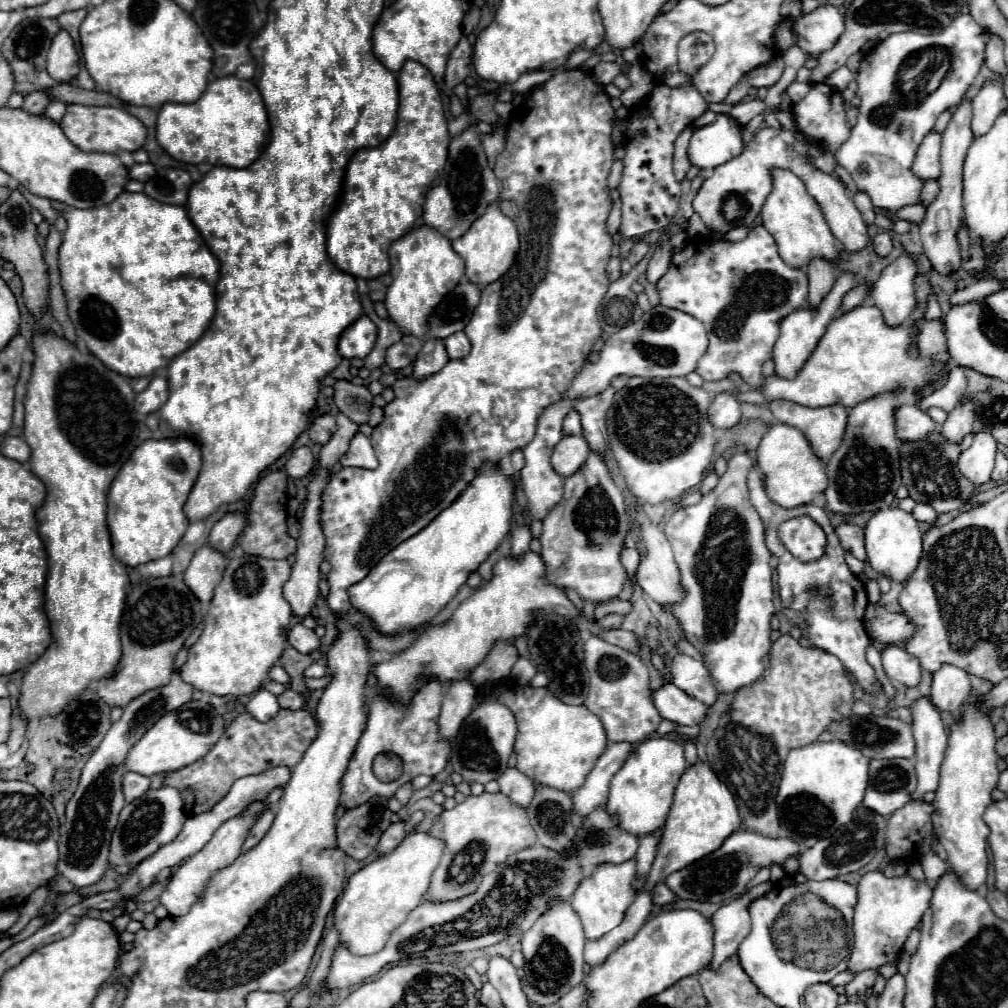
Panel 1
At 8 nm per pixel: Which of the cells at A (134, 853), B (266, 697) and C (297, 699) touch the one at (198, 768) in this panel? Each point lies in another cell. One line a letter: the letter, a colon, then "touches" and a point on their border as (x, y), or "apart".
A: touches (180, 795)
B: touches (258, 719)
C: touches (292, 709)

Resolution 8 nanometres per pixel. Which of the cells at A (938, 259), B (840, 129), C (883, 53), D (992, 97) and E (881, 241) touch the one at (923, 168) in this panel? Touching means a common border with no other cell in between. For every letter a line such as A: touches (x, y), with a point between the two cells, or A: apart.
A: touches (939, 157)
B: apart
C: touches (915, 155)
D: apart
E: apart

